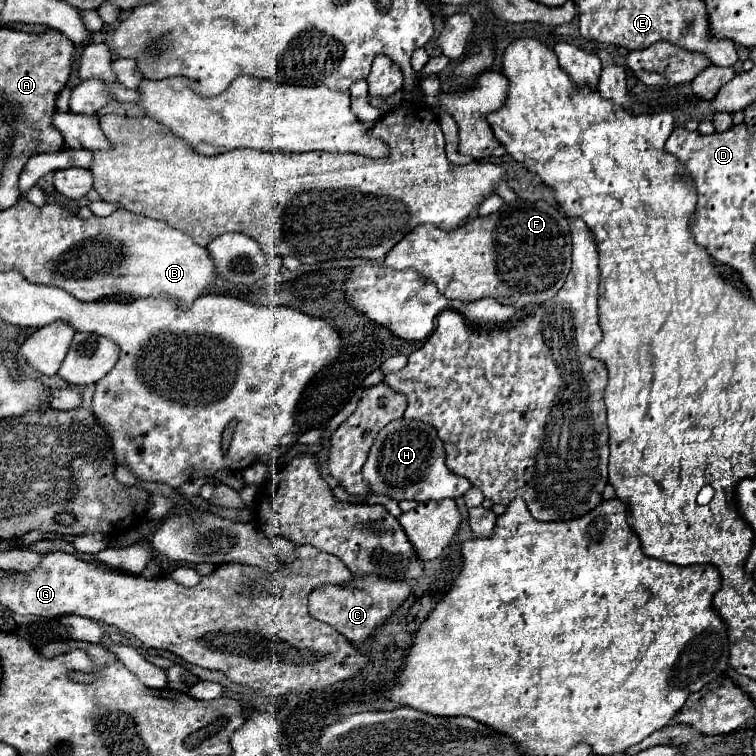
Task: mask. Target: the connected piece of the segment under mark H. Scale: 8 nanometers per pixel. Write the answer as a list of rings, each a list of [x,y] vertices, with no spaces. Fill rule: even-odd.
[[[398,418],[390,426],[382,428],[370,448],[368,460],[362,468],[362,478],[372,488],[372,494],[388,496],[396,502],[400,500],[444,500],[464,496],[472,484],[462,476],[456,476],[446,466],[444,442],[438,438],[436,428],[420,420]],[[394,426],[394,428],[392,428]]]

